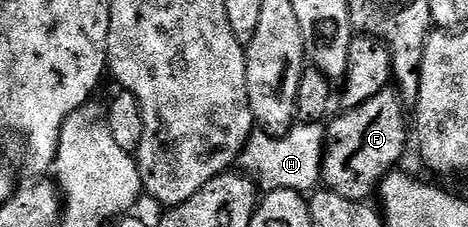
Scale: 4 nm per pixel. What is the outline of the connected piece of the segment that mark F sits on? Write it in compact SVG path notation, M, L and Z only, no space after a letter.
M389 89L378 93L378 97L372 97L358 109L344 111L340 116L337 114L326 127L323 186L350 201L363 203L371 200L371 195L373 198L377 194L389 173L397 170L399 163L396 162L403 157L408 143L410 147L410 119L408 123L404 110L404 100L395 90Z

